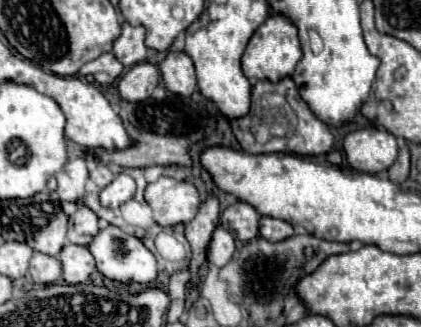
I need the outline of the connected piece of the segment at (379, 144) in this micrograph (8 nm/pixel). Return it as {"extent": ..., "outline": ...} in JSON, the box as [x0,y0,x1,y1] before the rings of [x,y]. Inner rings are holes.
{"extent":[343,126,397,174],"outline":[[[369,126],[345,134],[343,150],[351,168],[367,174],[377,174],[395,162],[397,140],[393,134]]]}

